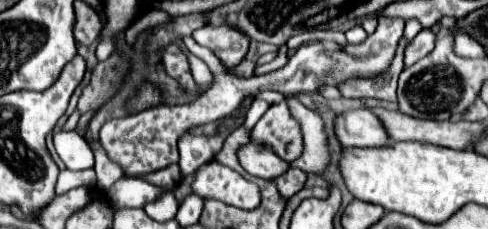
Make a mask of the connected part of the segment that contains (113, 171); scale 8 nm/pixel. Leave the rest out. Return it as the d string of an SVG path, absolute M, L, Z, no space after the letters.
M99 141L90 144L92 151L94 151L95 164L94 171L98 175L98 189L108 189L108 181L118 181L122 167L118 163L112 163L106 157L106 151L102 149Z

